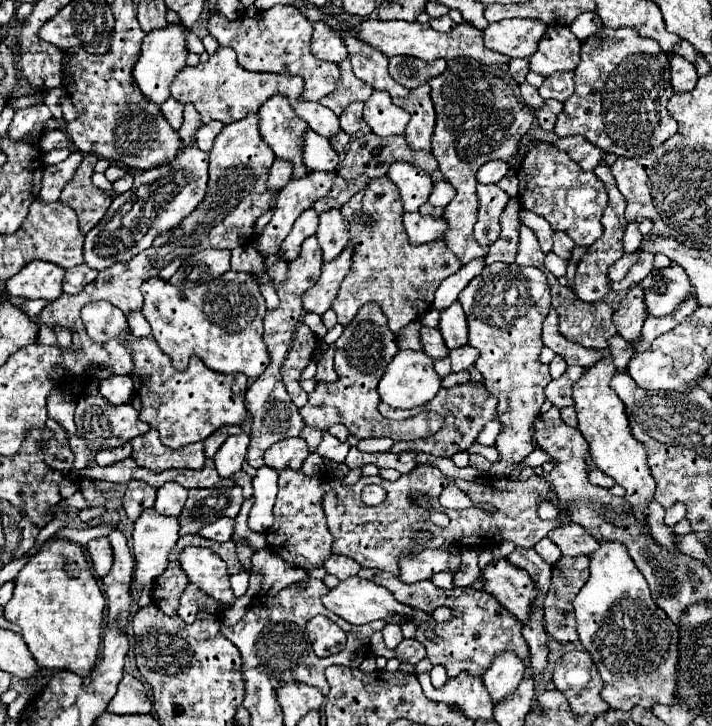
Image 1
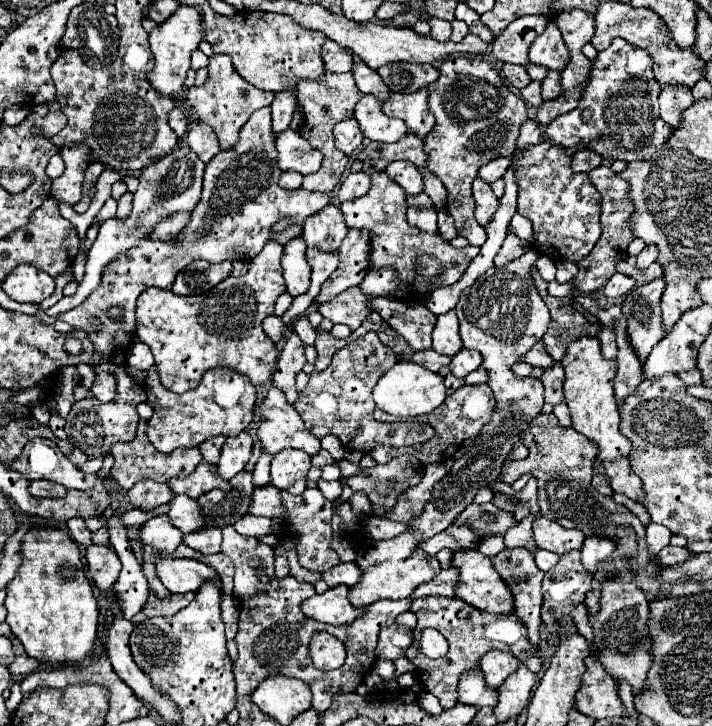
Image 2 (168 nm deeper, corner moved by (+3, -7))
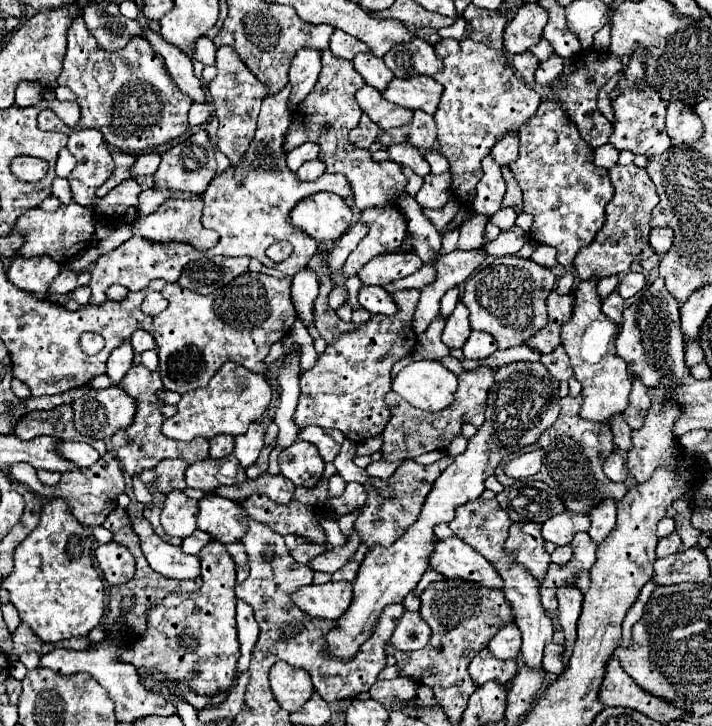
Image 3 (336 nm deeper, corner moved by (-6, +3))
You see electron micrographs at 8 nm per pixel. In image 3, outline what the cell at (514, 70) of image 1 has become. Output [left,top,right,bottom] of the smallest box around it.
[512,52,538,84]

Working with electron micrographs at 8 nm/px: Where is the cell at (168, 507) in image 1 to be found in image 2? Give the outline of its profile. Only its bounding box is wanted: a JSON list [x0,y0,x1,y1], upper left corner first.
[169,496,207,534]

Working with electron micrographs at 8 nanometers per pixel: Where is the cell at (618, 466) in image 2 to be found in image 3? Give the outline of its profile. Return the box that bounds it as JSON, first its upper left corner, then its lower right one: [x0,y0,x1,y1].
[610,416,632,454]

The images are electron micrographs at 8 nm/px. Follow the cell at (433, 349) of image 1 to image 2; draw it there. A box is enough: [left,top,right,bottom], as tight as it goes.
[367,298,437,350]

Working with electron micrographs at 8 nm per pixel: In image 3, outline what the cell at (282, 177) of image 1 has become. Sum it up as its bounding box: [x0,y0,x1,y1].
[296,160,326,182]

